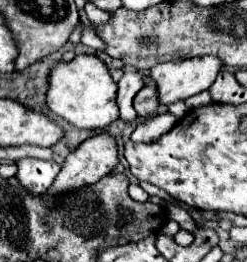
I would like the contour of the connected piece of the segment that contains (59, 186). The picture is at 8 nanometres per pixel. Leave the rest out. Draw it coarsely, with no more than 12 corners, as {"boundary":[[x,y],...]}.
{"boundary":[[87,138],[47,190],[95,184],[119,164],[115,138]]}

